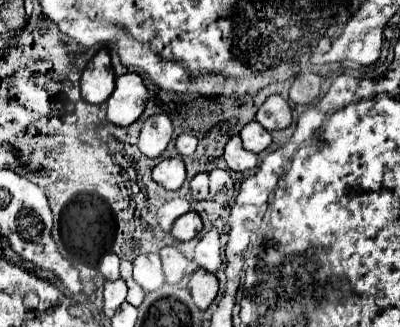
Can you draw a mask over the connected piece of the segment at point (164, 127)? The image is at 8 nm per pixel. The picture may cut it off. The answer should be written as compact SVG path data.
M152 115L142 125L142 133L140 133L140 139L138 139L138 149L146 157L156 159L168 147L170 139L172 139L172 121L170 121L170 117Z

